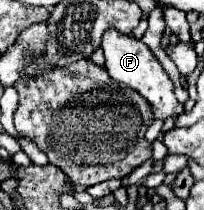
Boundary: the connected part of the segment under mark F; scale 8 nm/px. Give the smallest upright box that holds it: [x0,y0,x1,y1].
[101,28,183,118]

